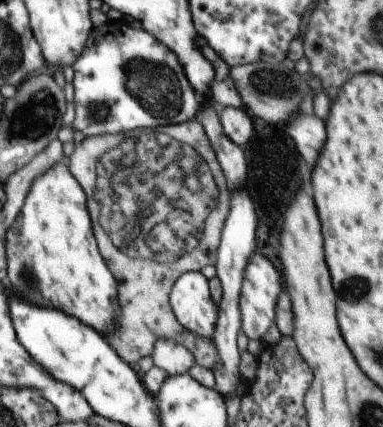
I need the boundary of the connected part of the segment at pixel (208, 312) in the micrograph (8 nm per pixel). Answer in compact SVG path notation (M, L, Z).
M187 272L176 279L171 305L188 331L204 339L214 339L219 321L219 305L211 293L211 283L202 272Z

